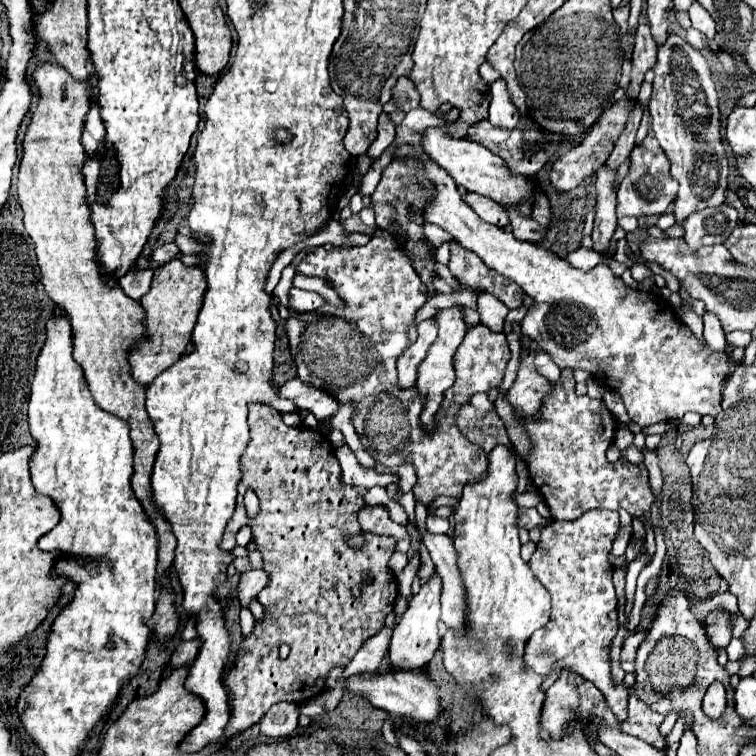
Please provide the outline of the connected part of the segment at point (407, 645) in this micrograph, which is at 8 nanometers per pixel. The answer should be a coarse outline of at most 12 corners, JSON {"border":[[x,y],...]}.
{"border":[[438,572],[412,596],[390,638],[396,670],[420,670],[440,648]]}

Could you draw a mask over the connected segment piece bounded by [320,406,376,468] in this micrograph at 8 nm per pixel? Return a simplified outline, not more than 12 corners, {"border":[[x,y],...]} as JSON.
{"border":[[340,408],[320,422],[324,430],[340,430],[346,444],[364,468],[374,468],[374,460],[364,452],[350,422],[352,408]]}

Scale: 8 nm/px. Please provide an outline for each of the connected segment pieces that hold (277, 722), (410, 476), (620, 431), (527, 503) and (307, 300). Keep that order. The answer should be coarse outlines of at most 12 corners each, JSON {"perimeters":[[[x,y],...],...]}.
{"perimeters":[[[278,702],[262,716],[259,730],[272,738],[291,736],[300,706]],[[412,466],[398,468],[398,492],[410,492],[416,484],[416,472]],[[618,424],[614,444],[620,451],[633,445],[634,434]],[[538,492],[514,494],[520,508],[538,506],[544,498]],[[290,288],[290,310],[316,310],[324,304],[320,294]]]}

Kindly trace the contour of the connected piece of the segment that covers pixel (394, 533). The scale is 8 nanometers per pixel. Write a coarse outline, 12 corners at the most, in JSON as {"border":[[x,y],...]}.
{"border":[[366,504],[358,514],[364,532],[392,536],[398,552],[411,548],[408,530],[384,506]]}

